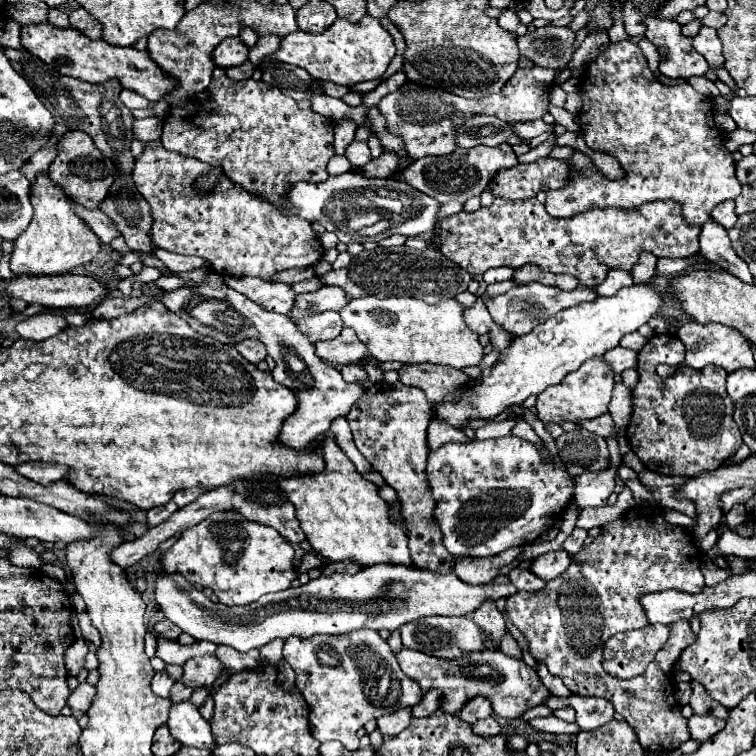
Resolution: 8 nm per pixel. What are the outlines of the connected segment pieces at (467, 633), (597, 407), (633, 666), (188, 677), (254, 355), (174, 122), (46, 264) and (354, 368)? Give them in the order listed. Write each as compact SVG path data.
M428 616L424 620L414 620L408 622L400 628L402 634L402 644L406 648L430 654L430 656L438 656L438 658L456 658L462 656L464 652L476 652L476 650L486 650L484 648L484 636L480 632L480 628L466 616L460 618L446 618L446 616Z
M588 360L576 372L570 372L560 384L546 388L536 400L536 414L542 422L560 422L560 420L584 420L596 418L608 412L608 402L612 396L614 386L614 372L604 364L604 360Z
M664 624L620 632L604 644L604 670L618 678L634 678L646 670L666 640L668 626Z
M202 656L192 658L183 665L183 676L181 681L190 687L205 687L211 690L211 674L220 674L222 666L216 656Z
M244 340L244 342L238 342L236 348L240 350L240 354L252 362L252 364L258 364L266 358L266 348L258 342L258 340Z
M216 68L212 74L208 92L212 98L204 104L200 100L190 100L184 108L170 108L162 132L162 146L166 150L202 160L212 166L220 164L234 184L248 192L264 192L264 196L284 196L284 188L300 180L320 182L328 178L326 164L334 156L334 124L328 118L316 114L314 110L300 110L296 100L284 96L270 84L256 82L252 78L244 82L228 80L222 68Z
M48 176L36 178L36 182L32 184L30 202L34 206L32 222L14 242L14 252L10 256L10 270L14 272L14 276L66 274L76 266L88 264L100 252L98 236L72 212L62 188Z
M346 364L342 366L342 376L344 380L368 380L368 374L364 372L364 368L360 364Z

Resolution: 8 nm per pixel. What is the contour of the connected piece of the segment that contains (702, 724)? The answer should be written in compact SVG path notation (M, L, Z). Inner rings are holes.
M692 716L688 718L688 730L692 740L704 744L708 742L714 734L718 734L724 728L724 720L716 718L716 716Z

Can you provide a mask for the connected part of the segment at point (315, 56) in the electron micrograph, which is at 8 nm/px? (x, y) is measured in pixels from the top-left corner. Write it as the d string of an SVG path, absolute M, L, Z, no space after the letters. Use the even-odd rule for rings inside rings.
M364 16L364 20L360 20L358 24L338 18L322 34L310 34L302 30L292 32L290 36L282 38L280 50L272 54L270 58L300 66L316 80L328 80L334 84L352 86L364 80L380 78L386 72L390 60L394 58L394 52L396 48L394 48L392 36L380 26L376 18Z

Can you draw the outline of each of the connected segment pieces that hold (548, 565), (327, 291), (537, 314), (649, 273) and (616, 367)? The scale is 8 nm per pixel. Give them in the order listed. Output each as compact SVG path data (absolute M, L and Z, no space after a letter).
M558 550L558 552L546 552L546 554L538 556L532 562L530 570L548 582L548 580L560 576L568 568L568 564L570 564L570 554L566 550Z
M322 286L314 292L298 294L294 300L294 306L290 310L290 318L300 320L304 316L320 314L326 310L340 310L340 308L344 308L344 304L348 304L348 298L344 296L344 292L340 288Z
M528 282L528 284L516 284L514 288L510 288L506 294L500 294L500 296L482 294L480 298L484 300L484 304L486 304L486 308L488 308L492 320L496 324L500 324L504 330L508 330L514 336L522 336L522 334L532 332L532 328L536 324L542 324L544 320L548 320L550 316L554 316L562 306L572 306L572 304L596 298L596 292L588 290L588 288L580 288L580 296L576 296L576 294L578 294L578 290L574 290L574 292L562 292L560 288L544 286L544 284L538 284L538 282Z
M642 252L640 254L640 260L636 262L636 266L632 268L632 274L634 274L634 282L640 282L640 280L650 280L654 276L654 268L656 268L656 256L652 252Z
M616 346L616 348L608 350L602 358L606 360L606 364L608 364L616 374L620 374L622 370L626 370L626 368L634 368L634 366L636 366L636 356L638 356L638 354L636 354L634 350Z

